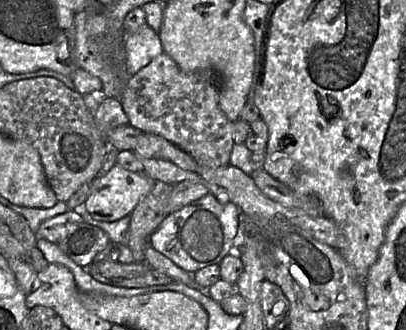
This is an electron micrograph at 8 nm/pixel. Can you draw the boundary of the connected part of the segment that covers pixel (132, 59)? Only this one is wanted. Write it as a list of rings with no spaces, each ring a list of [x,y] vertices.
[[[147,24],[138,32],[124,34],[124,61],[129,76],[164,52],[158,33]]]

